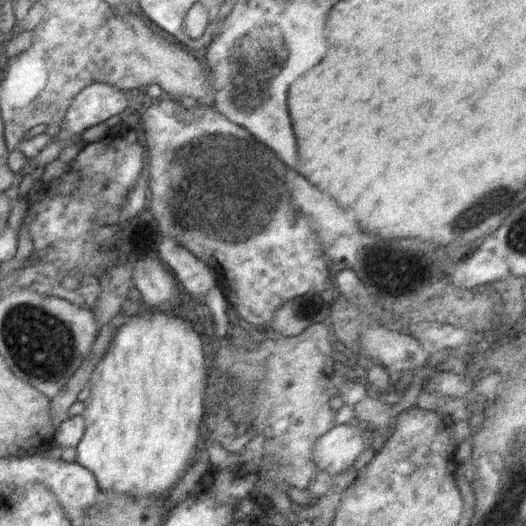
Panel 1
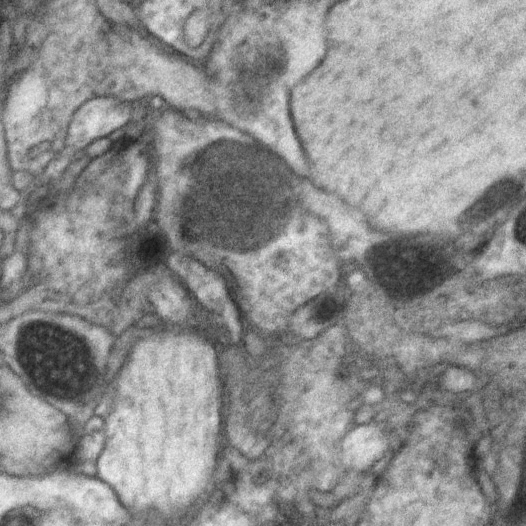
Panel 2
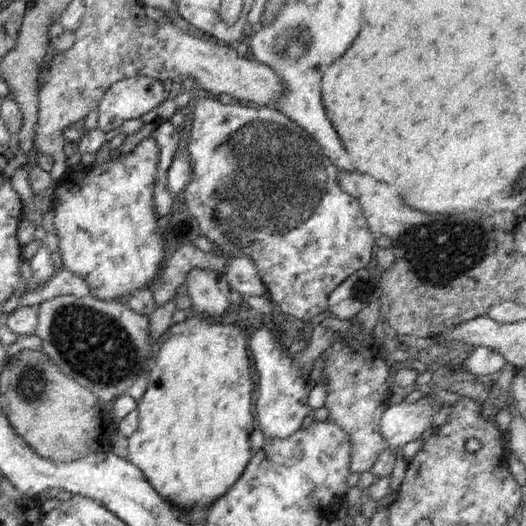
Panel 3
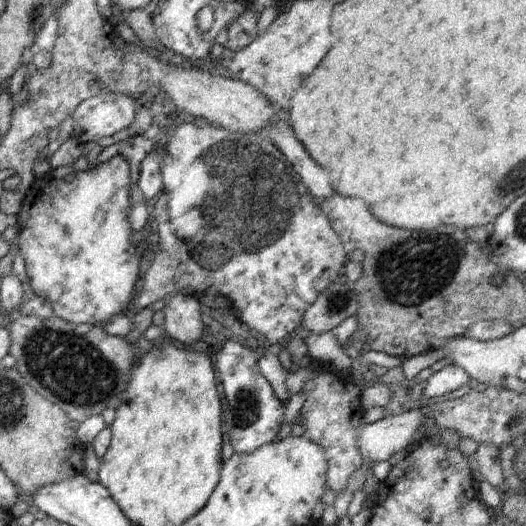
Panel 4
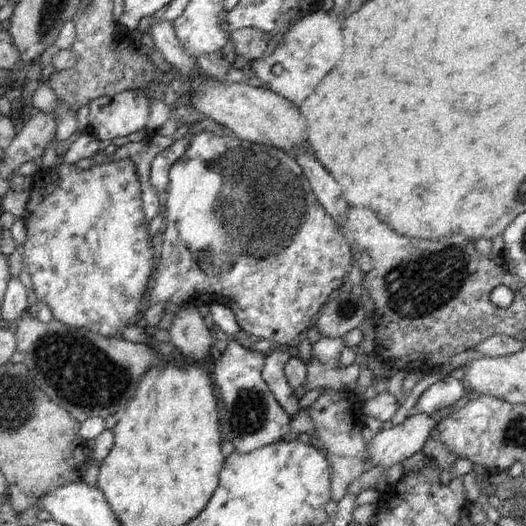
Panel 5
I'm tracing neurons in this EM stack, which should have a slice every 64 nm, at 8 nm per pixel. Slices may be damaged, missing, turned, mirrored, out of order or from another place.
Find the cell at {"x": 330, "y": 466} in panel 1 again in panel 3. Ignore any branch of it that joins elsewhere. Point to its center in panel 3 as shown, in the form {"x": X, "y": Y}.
{"x": 404, "y": 423}

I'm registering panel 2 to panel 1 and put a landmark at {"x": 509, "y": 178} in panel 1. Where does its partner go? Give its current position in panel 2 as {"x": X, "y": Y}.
{"x": 514, "y": 171}

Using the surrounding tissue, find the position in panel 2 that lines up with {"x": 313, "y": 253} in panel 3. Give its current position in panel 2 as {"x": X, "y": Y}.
{"x": 282, "y": 271}

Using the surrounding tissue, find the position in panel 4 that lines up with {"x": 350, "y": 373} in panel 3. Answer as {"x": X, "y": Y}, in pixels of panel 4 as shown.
{"x": 319, "y": 391}

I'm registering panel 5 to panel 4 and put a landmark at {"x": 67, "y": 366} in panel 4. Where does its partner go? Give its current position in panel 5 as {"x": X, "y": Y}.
{"x": 69, "y": 365}

